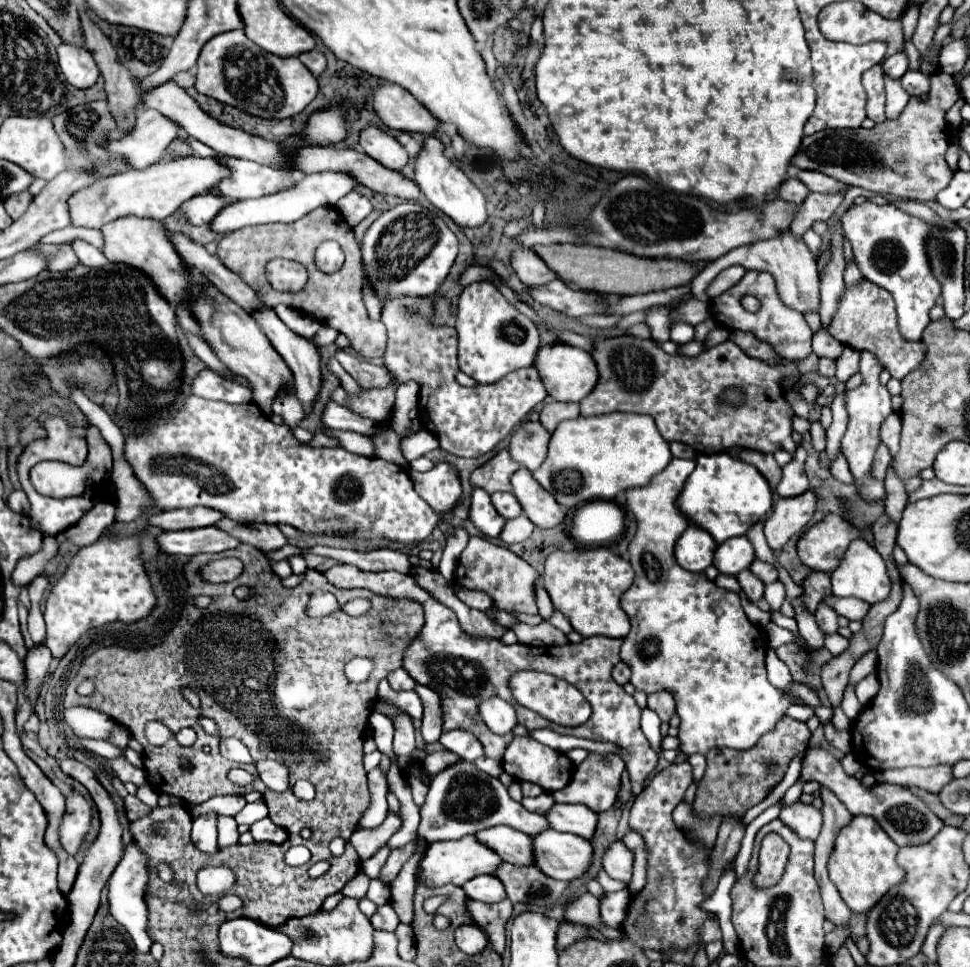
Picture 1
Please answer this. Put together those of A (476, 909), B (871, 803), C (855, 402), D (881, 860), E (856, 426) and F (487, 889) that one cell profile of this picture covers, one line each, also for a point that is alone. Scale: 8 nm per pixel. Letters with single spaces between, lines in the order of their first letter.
A
B
C E
D
F

